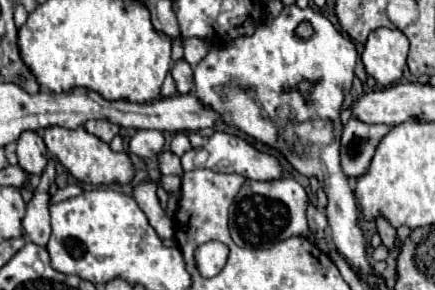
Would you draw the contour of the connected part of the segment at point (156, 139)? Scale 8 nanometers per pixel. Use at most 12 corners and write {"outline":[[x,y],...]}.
{"outline":[[141,129],[129,149],[143,157],[157,157],[165,149],[161,131]]}

